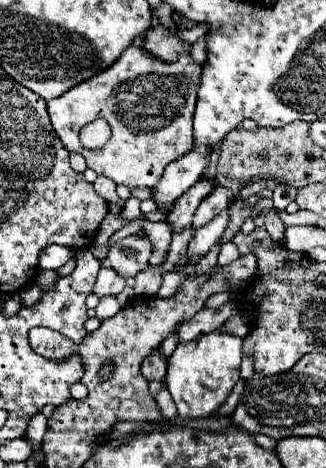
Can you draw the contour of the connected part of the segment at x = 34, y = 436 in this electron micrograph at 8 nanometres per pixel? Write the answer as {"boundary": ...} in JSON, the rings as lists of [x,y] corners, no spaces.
{"boundary":[[[42,413],[34,415],[28,423],[28,431],[26,431],[26,439],[30,441],[32,449],[36,451],[40,445],[42,445],[42,439],[44,439],[44,433],[46,433],[46,417]]]}

